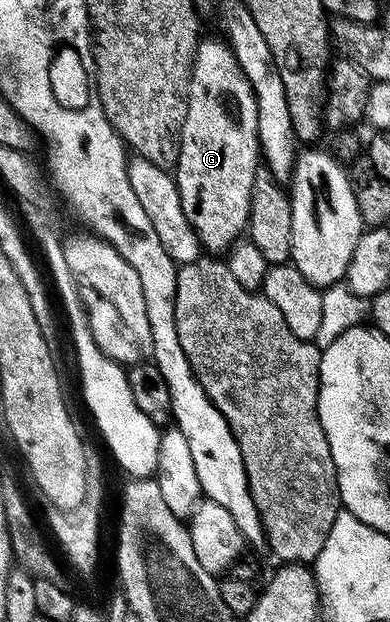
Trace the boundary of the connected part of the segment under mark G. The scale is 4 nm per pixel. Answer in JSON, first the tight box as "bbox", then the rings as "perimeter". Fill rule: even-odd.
{"bbox":[173,41,260,256],"perimeter":[[[200,41],[191,69],[185,124],[179,132],[179,158],[173,167],[173,177],[181,196],[181,208],[185,208],[185,216],[189,224],[193,224],[204,251],[215,256],[222,255],[244,237],[255,171],[260,166],[257,100],[253,88],[226,41]]]}

